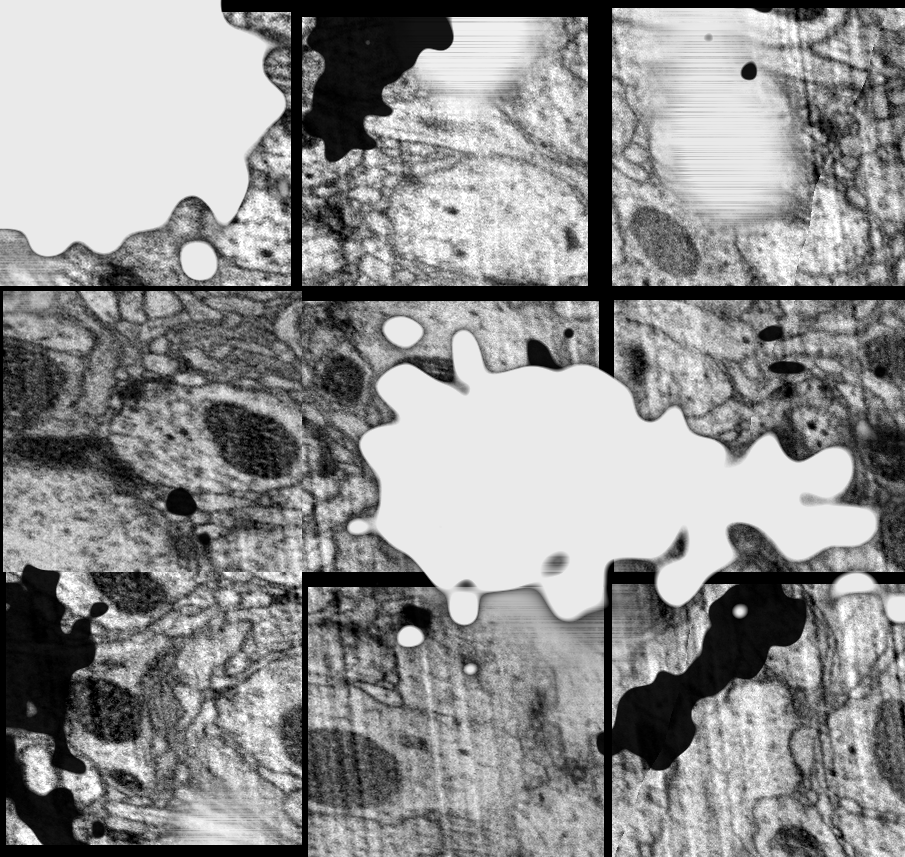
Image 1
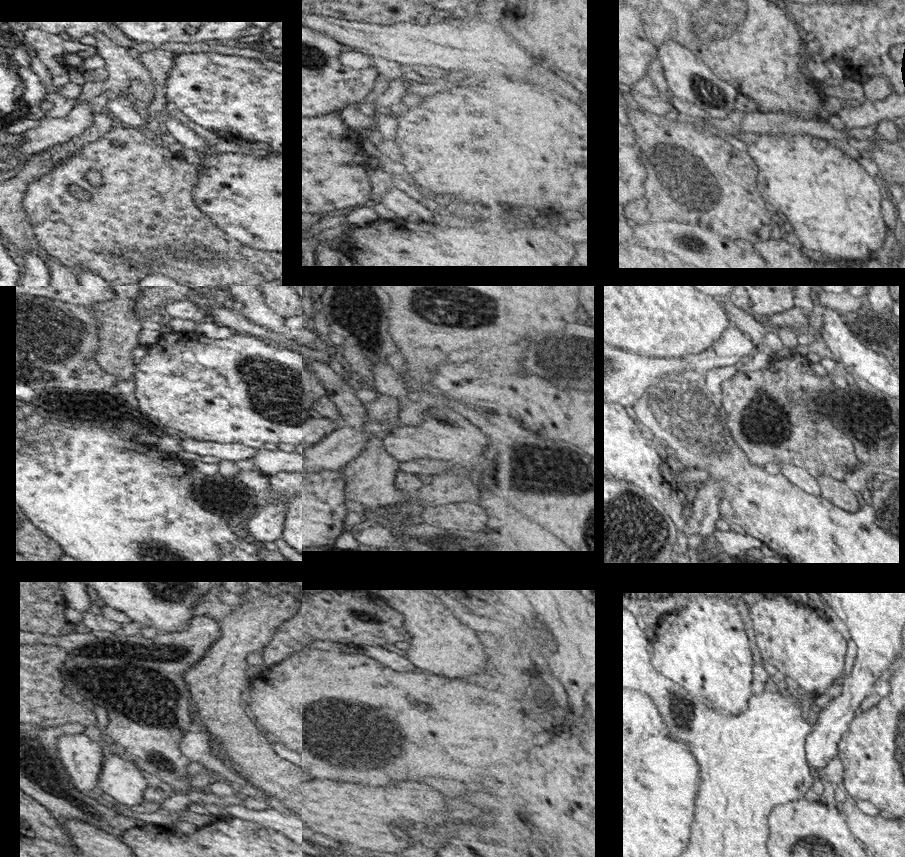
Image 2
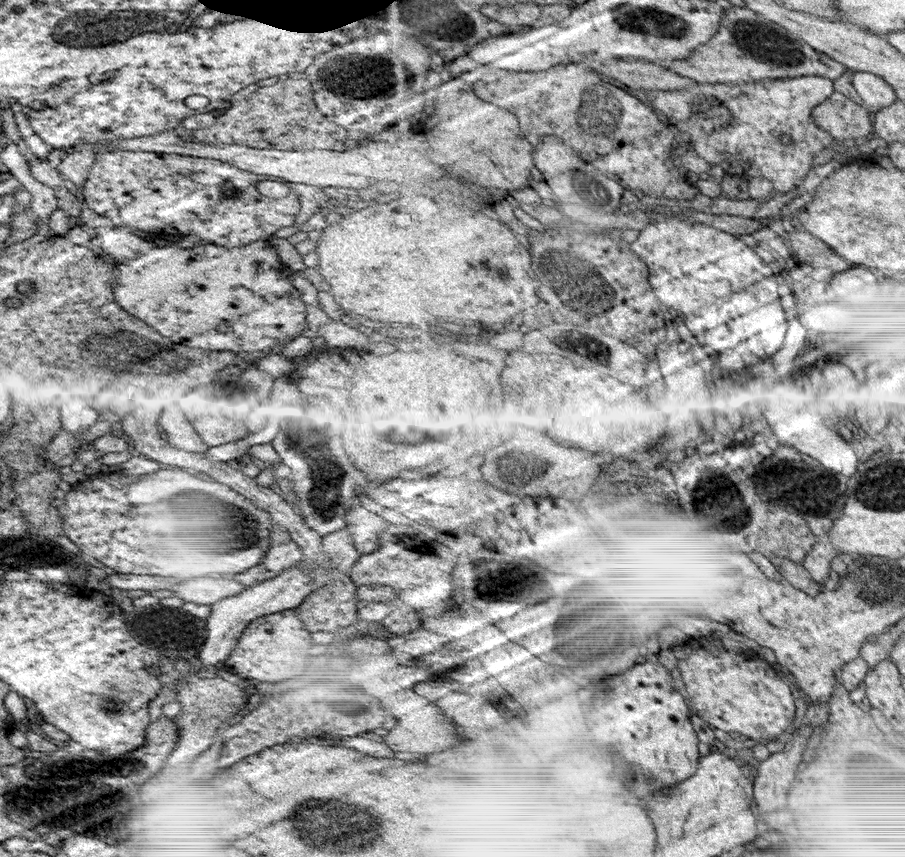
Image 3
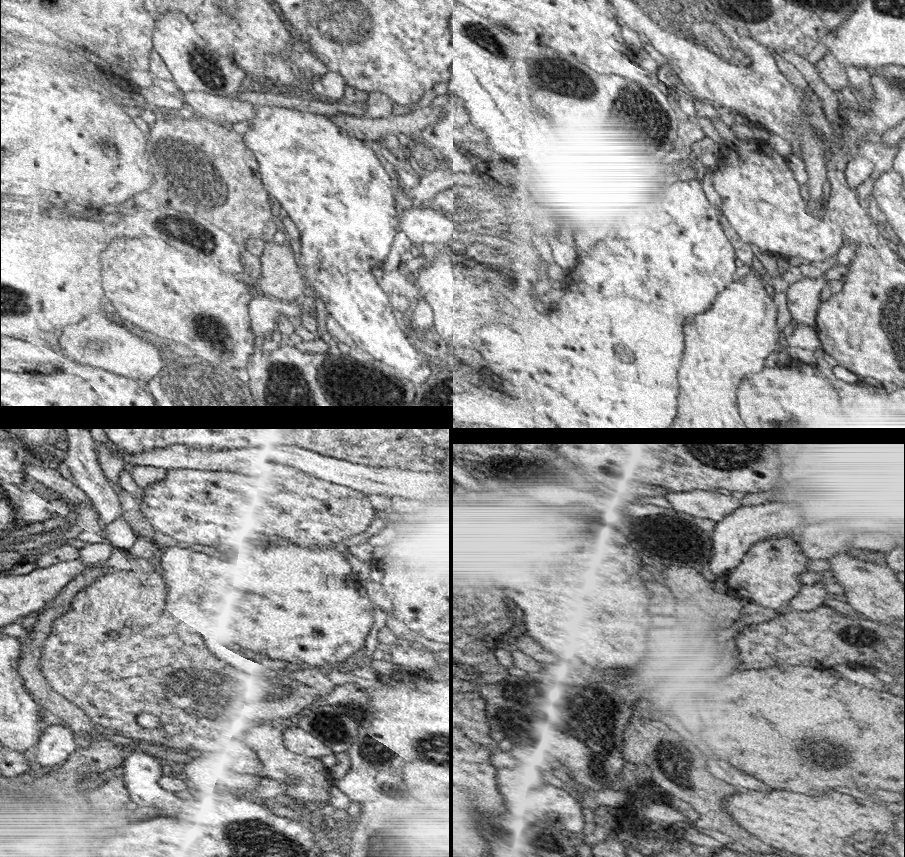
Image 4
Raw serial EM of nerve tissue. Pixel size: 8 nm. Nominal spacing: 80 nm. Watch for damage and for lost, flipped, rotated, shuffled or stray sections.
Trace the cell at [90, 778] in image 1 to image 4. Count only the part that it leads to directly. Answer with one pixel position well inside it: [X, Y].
[554, 807]

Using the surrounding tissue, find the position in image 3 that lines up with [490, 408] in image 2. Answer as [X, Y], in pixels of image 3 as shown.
[449, 527]

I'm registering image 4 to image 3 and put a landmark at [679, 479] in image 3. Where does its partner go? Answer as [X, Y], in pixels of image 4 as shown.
[255, 373]

